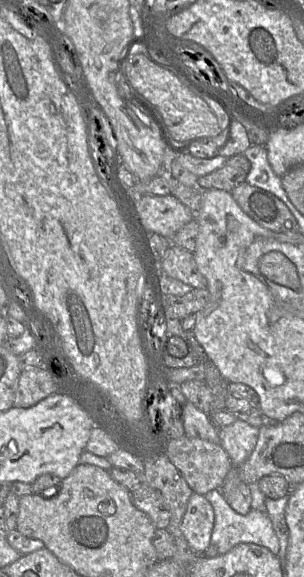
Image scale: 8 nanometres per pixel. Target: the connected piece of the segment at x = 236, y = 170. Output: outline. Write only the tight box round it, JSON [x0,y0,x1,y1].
[198,154,249,192]

